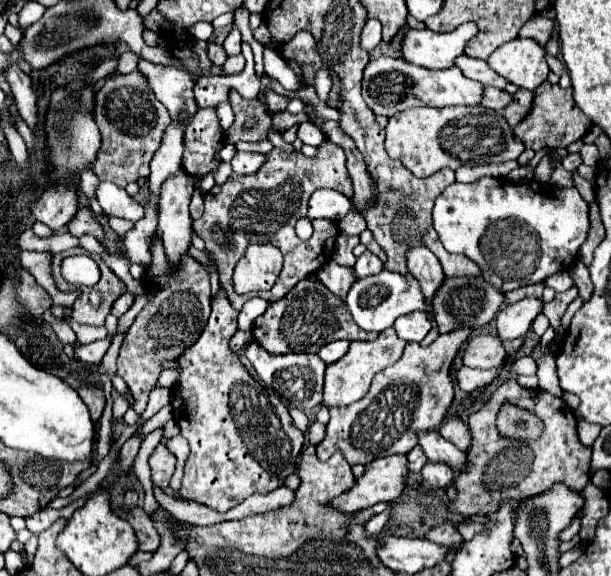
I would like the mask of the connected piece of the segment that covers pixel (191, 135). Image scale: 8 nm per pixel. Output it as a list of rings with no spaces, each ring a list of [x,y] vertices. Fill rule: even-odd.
[[[210,106],[210,108],[198,110],[198,114],[192,118],[192,122],[186,128],[184,146],[186,146],[186,150],[184,150],[184,156],[182,156],[182,166],[190,176],[196,176],[196,174],[200,176],[200,174],[206,174],[206,172],[214,172],[220,166],[222,160],[220,160],[218,152],[224,146],[224,130],[218,122],[216,108]]]

